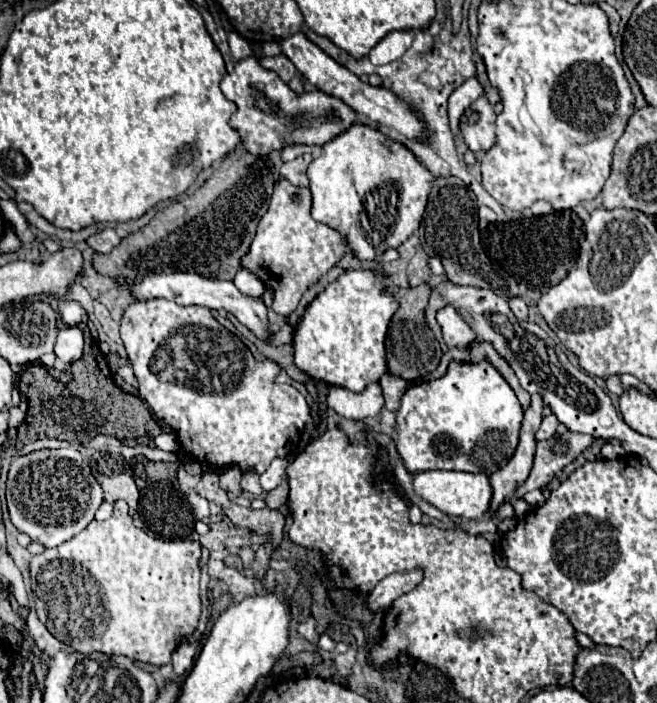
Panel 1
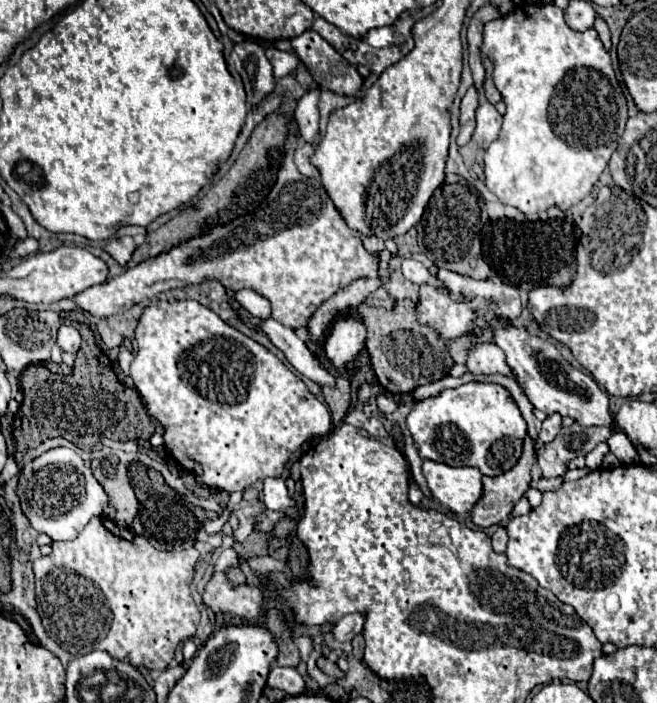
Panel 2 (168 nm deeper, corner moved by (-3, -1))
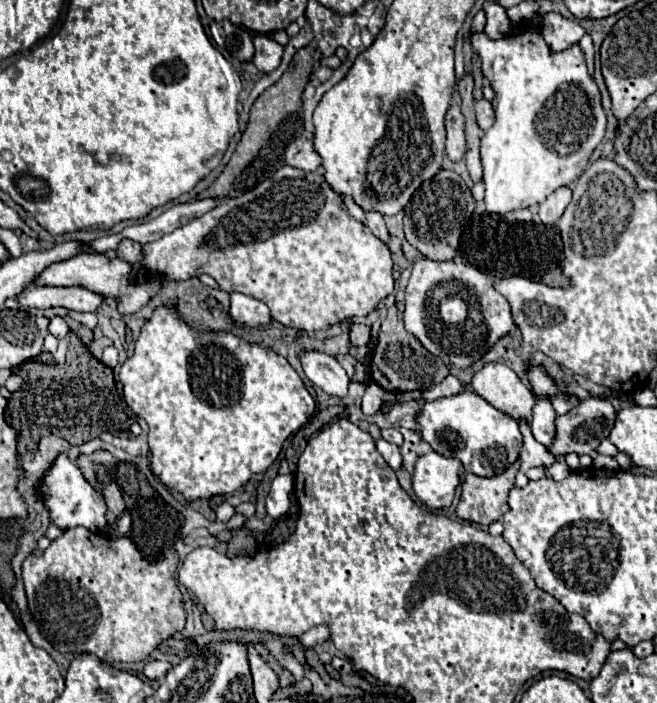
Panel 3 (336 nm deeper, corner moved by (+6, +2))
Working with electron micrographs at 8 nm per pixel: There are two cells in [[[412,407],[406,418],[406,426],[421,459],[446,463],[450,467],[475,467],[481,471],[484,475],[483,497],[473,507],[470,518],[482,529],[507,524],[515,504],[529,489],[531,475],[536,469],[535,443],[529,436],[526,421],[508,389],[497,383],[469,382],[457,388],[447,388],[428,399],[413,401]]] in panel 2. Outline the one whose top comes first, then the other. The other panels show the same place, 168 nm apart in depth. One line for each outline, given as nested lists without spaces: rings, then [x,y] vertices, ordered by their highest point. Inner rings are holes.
[[[469,382],[457,388],[447,388],[439,395],[416,400],[407,415],[407,429],[413,437],[421,459],[446,463],[450,467],[475,467],[484,476],[497,476],[509,471],[521,458],[527,425],[517,403],[505,387],[491,382]]]
[[[527,434],[523,440],[522,455],[516,465],[509,471],[502,475],[494,477],[483,476],[483,497],[479,499],[475,507],[471,512],[471,519],[479,528],[487,528],[492,525],[504,526],[507,524],[508,519],[511,516],[511,511],[515,507],[515,504],[520,501],[525,492],[529,489],[531,484],[531,475],[536,469],[536,448],[533,438]]]

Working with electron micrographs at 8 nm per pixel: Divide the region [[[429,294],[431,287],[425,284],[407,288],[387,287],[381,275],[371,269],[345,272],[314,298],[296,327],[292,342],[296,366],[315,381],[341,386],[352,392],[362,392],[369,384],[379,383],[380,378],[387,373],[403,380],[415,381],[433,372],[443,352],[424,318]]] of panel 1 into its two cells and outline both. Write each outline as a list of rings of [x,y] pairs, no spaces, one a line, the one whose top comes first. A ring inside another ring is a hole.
[[[371,269],[345,272],[314,298],[296,327],[292,342],[296,366],[315,381],[341,386],[352,392],[362,392],[369,384],[379,383],[380,378],[387,374],[385,339],[390,319],[396,309],[398,302],[393,295],[387,293],[387,286],[379,273]]]
[[[429,285],[402,288],[387,287],[387,293],[393,295],[398,302],[398,309],[390,319],[385,339],[387,373],[403,380],[418,380],[428,372],[433,372],[442,359],[442,348],[437,343],[432,329],[426,323],[426,305],[431,294]]]

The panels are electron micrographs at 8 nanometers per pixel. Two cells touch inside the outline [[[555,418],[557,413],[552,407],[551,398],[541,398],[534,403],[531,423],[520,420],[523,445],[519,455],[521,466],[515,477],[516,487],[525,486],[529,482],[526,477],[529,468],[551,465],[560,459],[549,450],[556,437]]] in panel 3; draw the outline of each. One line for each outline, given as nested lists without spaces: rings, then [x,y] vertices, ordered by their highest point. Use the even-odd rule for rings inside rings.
[[[541,398],[535,401],[533,420],[529,426],[535,440],[546,447],[550,447],[556,437],[555,418],[557,418],[557,413],[552,407],[551,398]]]
[[[520,420],[519,430],[522,434],[523,445],[519,455],[521,466],[515,477],[516,487],[525,486],[525,484],[529,482],[526,477],[526,471],[529,470],[529,468],[551,465],[560,459],[549,450],[549,447],[546,447],[544,444],[535,440],[529,423]]]

